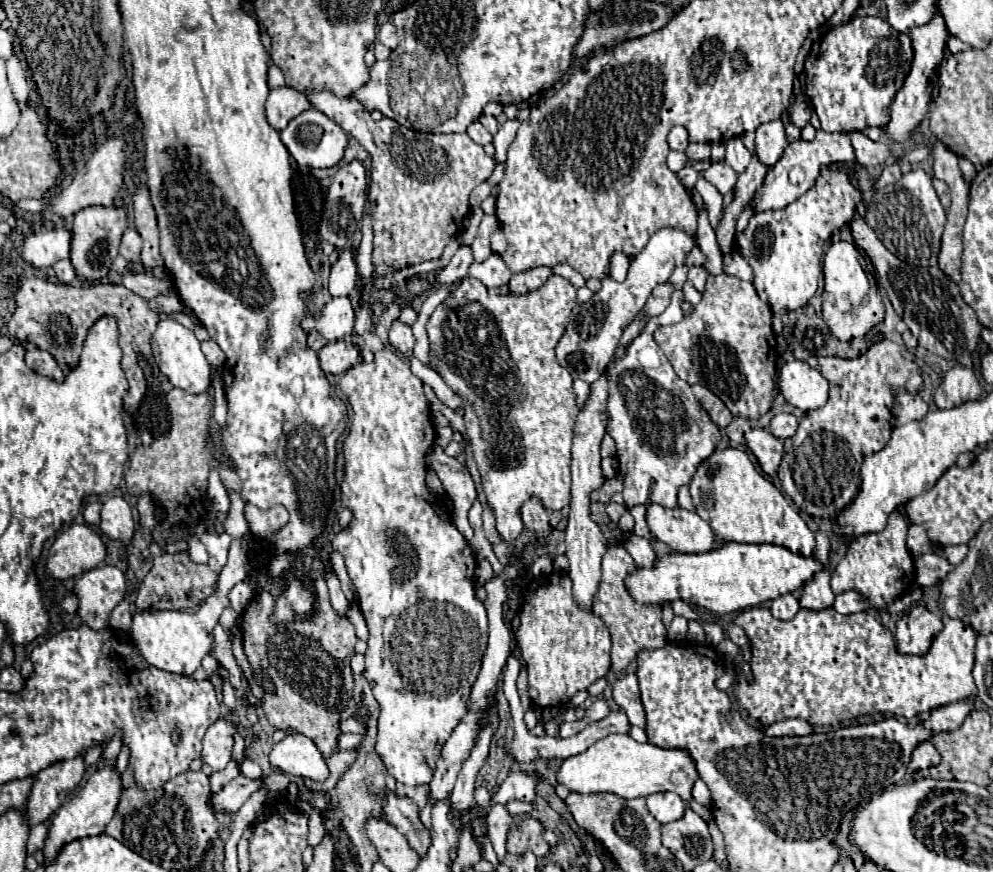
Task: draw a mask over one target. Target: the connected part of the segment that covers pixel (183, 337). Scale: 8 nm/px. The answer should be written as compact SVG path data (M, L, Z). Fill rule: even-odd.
M165 317L159 321L157 331L153 333L151 347L153 347L155 363L159 365L161 373L171 381L171 385L181 387L189 393L207 391L207 387L211 385L211 365L207 363L207 359L199 347L199 341L191 329L183 327L179 321L175 321L171 317Z

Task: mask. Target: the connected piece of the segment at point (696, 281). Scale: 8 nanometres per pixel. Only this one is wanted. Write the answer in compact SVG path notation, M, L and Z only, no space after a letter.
M689 267L687 281L689 281L689 283L693 283L693 287L695 287L697 291L703 291L705 281L707 281L707 275L709 275L709 273L707 273L703 267Z

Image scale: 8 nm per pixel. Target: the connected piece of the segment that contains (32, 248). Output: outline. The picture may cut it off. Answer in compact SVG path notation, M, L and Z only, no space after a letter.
M51 229L39 231L25 237L21 245L21 259L25 265L41 269L51 267L57 259L69 257L71 231L67 229Z

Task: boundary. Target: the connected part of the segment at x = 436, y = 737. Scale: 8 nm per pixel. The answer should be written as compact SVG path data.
M381 349L375 353L373 363L359 363L351 367L341 379L339 379L339 391L347 397L353 409L353 421L349 435L343 441L343 479L339 483L339 499L343 507L353 511L353 519L349 527L341 533L335 535L333 547L343 555L347 573L359 593L359 607L363 611L363 617L367 621L369 629L369 639L367 639L367 653L365 653L365 679L371 683L373 695L381 707L379 713L379 725L377 725L377 745L375 751L381 757L385 769L389 775L393 775L399 783L403 785L423 785L431 781L431 775L435 771L435 763L439 759L439 753L449 739L453 727L459 723L461 715L467 709L467 699L471 693L471 685L475 683L479 669L481 669L481 657L487 647L487 615L485 607L481 601L477 601L475 595L475 583L473 583L473 571L475 571L475 555L471 549L467 549L467 541L463 535L453 527L449 513L445 515L443 509L437 503L437 497L431 495L425 487L425 473L427 473L427 463L425 463L425 451L433 445L435 441L435 429L431 423L431 413L429 413L429 403L423 395L423 383L419 377L415 377L409 369L409 361L399 357L391 349Z

